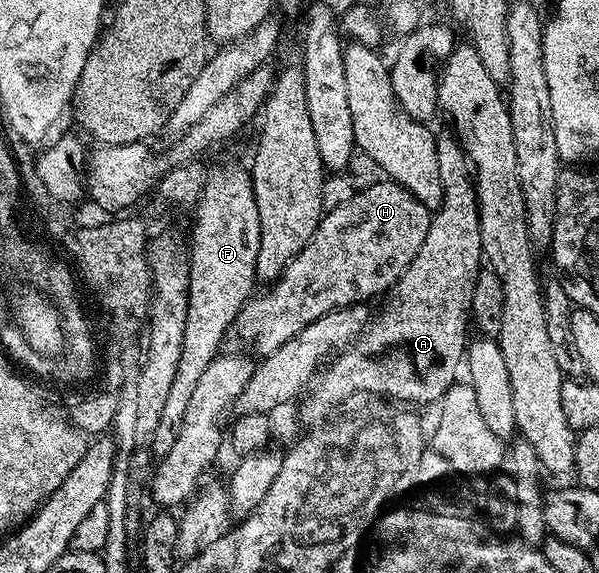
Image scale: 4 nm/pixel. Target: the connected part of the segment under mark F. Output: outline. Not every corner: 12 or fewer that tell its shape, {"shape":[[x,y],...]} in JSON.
{"shape":[[211,169],[193,207],[184,344],[150,445],[172,449],[196,380],[255,293],[249,169]]}

